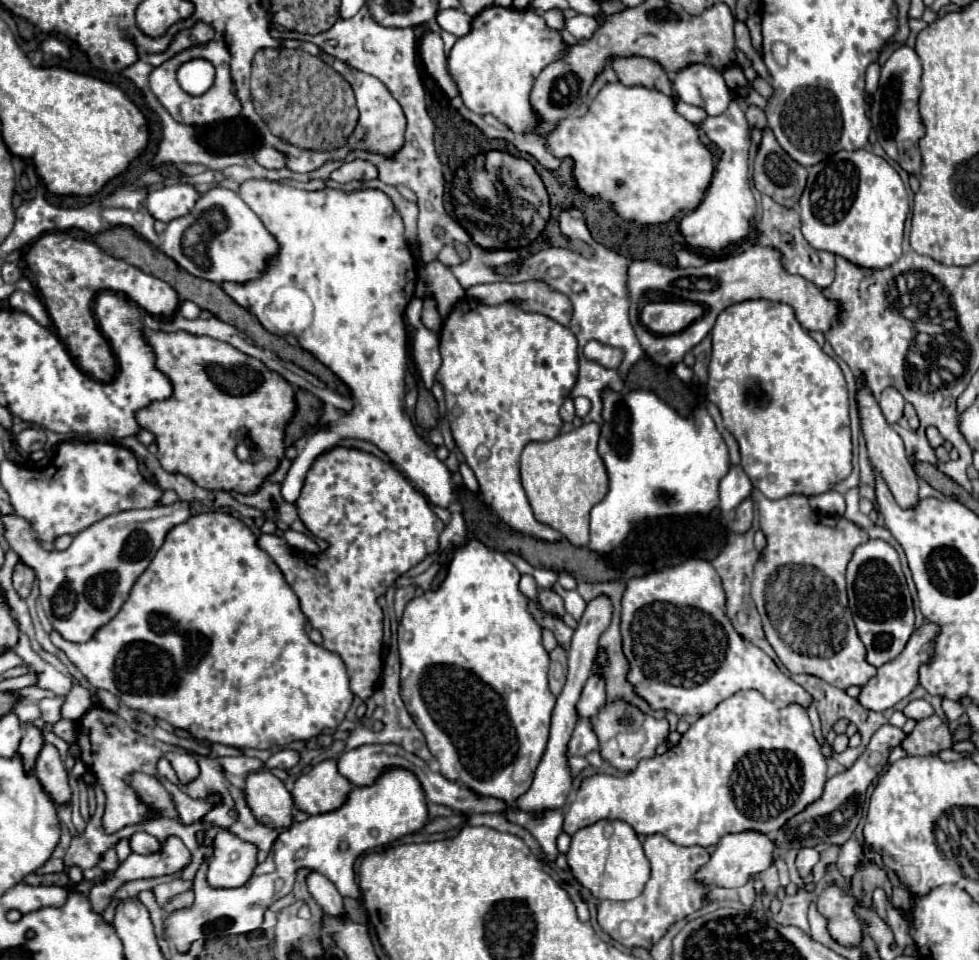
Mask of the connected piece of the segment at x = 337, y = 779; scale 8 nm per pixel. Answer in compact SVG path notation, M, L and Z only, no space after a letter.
M330 759L314 765L310 773L304 773L294 781L292 799L296 809L308 815L320 815L338 809L350 789L352 783L338 773L336 759Z

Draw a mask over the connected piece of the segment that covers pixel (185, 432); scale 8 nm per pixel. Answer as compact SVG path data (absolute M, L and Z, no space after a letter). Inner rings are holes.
M148 331L148 343L154 347L156 365L162 373L172 379L174 395L168 401L152 403L136 413L142 429L156 435L158 461L170 473L182 473L190 477L196 485L204 489L222 489L238 493L254 493L260 483L278 467L284 455L284 425L294 413L294 389L282 377L268 371L258 359L240 353L228 343L216 341L212 337L194 337L188 333L156 333ZM240 435L246 435L254 445L252 459L240 461L236 457L236 445Z

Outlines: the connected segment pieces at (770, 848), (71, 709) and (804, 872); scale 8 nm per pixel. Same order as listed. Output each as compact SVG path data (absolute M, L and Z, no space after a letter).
M758 831L724 835L724 839L720 839L720 843L716 845L716 851L712 853L710 861L696 873L696 879L710 887L742 887L748 881L748 877L758 875L774 865L774 851L774 841Z
M76 683L70 689L70 693L66 695L66 701L64 701L64 707L62 707L62 717L72 719L72 721L82 719L90 711L92 701L94 701L94 693L90 689L82 687L80 683Z
M800 849L796 857L796 869L800 877L808 877L812 873L812 867L818 863L818 851L816 849Z

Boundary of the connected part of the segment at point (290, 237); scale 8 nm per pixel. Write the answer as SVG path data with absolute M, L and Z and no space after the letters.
M250 179L240 185L240 197L262 219L266 229L278 239L280 255L278 263L272 263L268 273L260 279L238 285L222 283L222 289L244 309L248 309L258 321L276 335L296 335L300 347L310 351L320 363L332 369L352 391L356 407L346 419L328 427L330 439L322 439L318 431L306 437L304 447L292 461L292 467L282 483L282 497L294 503L300 497L304 477L312 461L336 445L342 439L364 439L382 449L392 463L396 463L404 475L428 497L436 507L448 509L458 499L452 471L436 457L434 449L414 431L410 417L404 411L406 393L406 323L404 309L410 303L416 287L416 263L410 245L404 237L404 223L398 215L392 199L380 189L354 189L350 193L342 189L324 187L318 191L302 191L280 185L268 179Z

